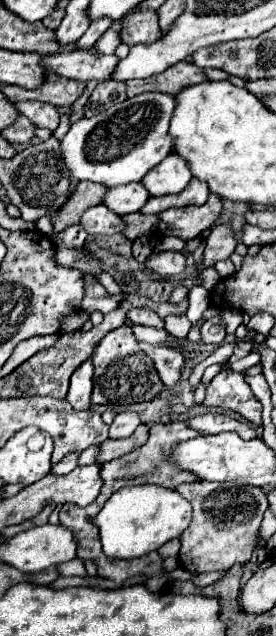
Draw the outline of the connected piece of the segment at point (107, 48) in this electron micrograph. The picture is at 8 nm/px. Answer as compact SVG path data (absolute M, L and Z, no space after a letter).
M113 20L111 28L99 38L99 42L95 44L95 48L101 52L101 54L113 54L115 48L119 46L119 28L121 28L123 20Z

